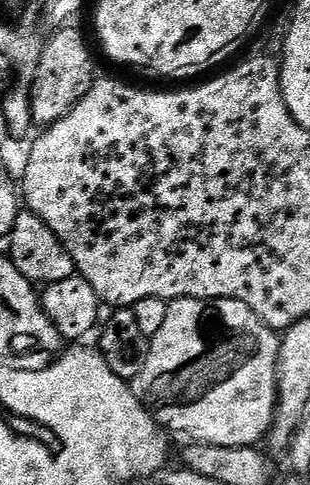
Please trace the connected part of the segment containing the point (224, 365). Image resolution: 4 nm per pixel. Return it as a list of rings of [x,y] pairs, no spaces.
[[[183,297],[169,304],[166,311],[166,323],[162,323],[158,335],[150,338],[146,367],[142,367],[138,378],[138,396],[144,402],[153,419],[156,420],[157,426],[163,427],[169,434],[185,433],[186,436],[193,437],[193,442],[202,445],[256,447],[267,438],[268,428],[272,425],[272,420],[276,414],[276,402],[278,400],[276,395],[276,364],[279,358],[280,337],[277,330],[272,329],[269,325],[264,325],[262,319],[258,319],[258,315],[254,315],[254,311],[250,311],[250,307],[246,307],[246,303],[234,299],[203,301],[197,297]]]

